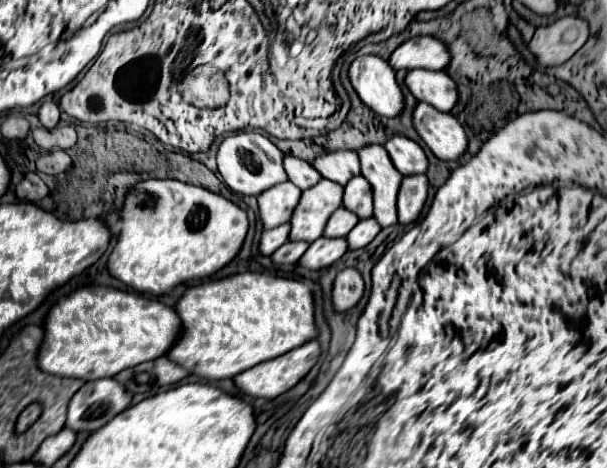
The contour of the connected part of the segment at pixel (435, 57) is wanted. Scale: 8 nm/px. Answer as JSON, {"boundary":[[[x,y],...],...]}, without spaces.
{"boundary":[[[412,37],[394,49],[388,63],[392,69],[432,69],[440,71],[448,63],[446,45],[436,37]]]}

